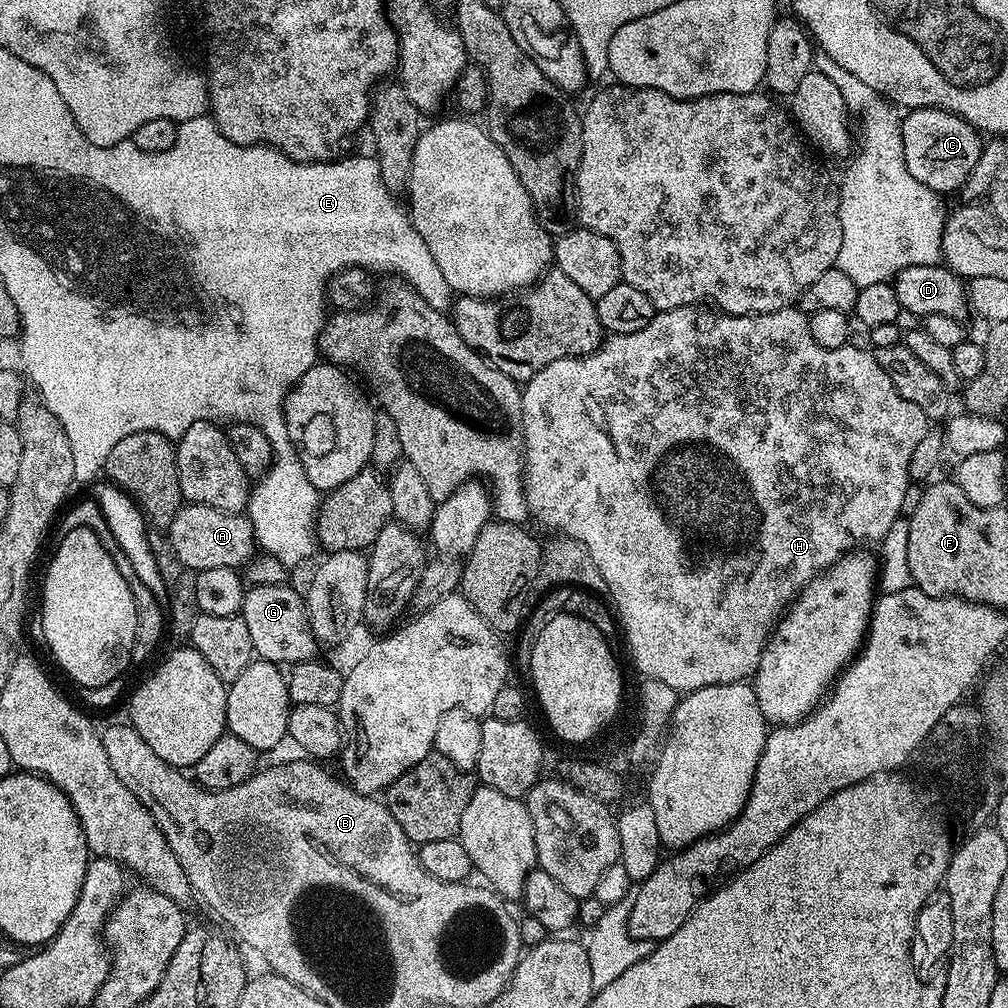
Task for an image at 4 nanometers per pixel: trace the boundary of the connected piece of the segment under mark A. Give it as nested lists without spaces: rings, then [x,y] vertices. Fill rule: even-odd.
[[[185,503],[180,507],[174,522],[166,529],[166,536],[177,562],[184,564],[180,566],[195,573],[219,568],[240,570],[258,552],[254,528],[247,515],[223,512],[205,504]]]

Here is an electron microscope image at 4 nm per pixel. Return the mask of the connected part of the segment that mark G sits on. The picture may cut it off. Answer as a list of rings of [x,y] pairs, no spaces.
[[[258,584],[249,587],[244,593],[242,615],[250,630],[253,653],[259,659],[268,660],[271,664],[291,666],[303,660],[313,659],[317,655],[318,641],[312,635],[312,628],[308,625],[308,609],[304,606],[304,596],[296,593],[292,586],[288,584]]]

